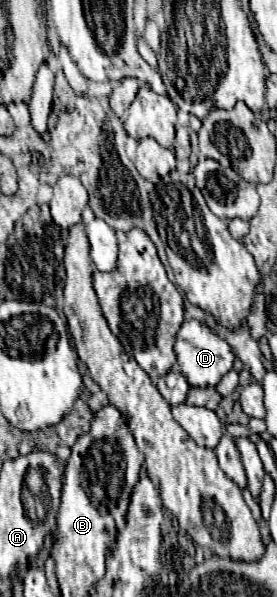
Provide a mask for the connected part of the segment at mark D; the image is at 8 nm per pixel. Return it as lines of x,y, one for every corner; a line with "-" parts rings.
195,319
181,325
175,341
175,357
179,371
187,377
187,383
191,387
215,387
221,381
221,377
227,371
231,371
235,361
231,347
223,339
213,335
213,331
205,323
199,323

